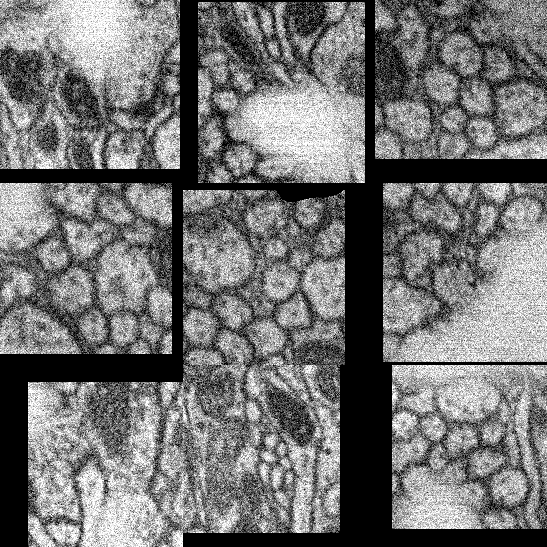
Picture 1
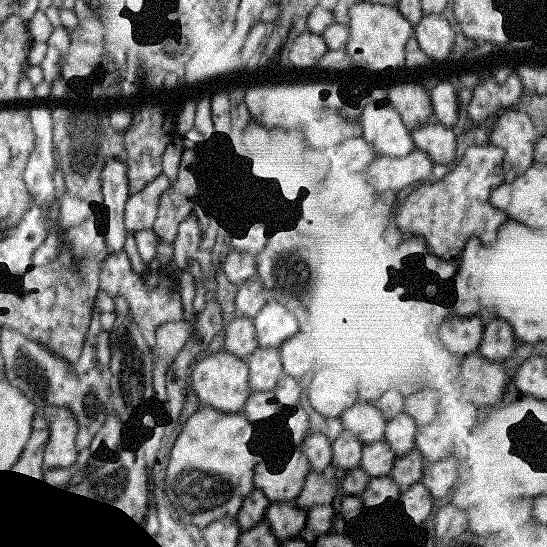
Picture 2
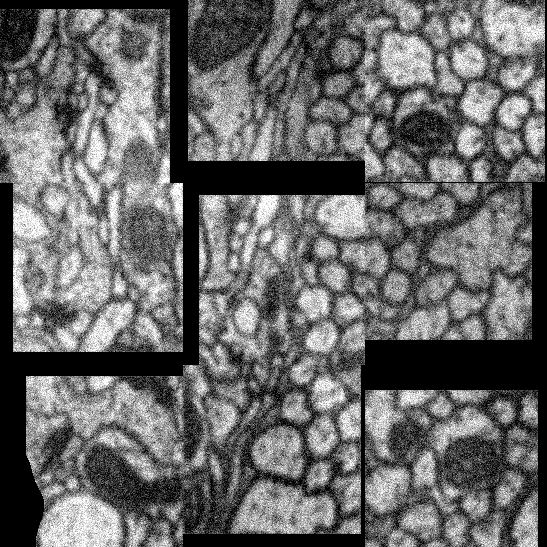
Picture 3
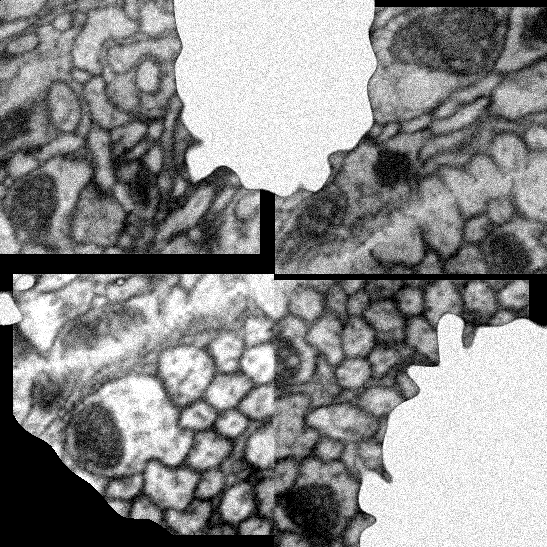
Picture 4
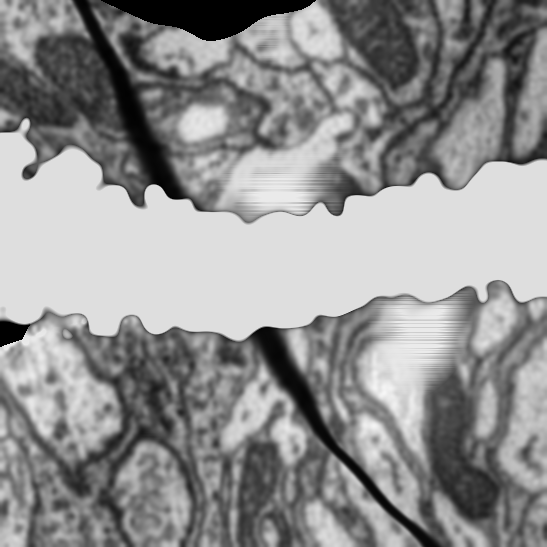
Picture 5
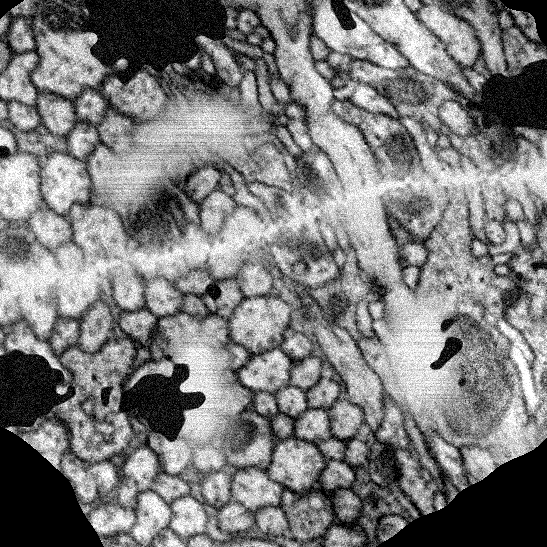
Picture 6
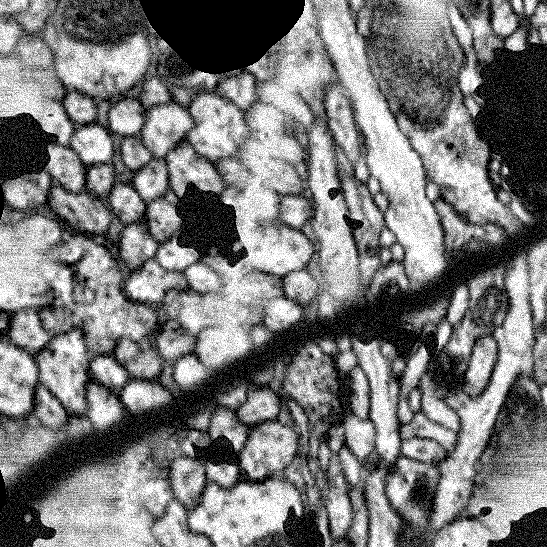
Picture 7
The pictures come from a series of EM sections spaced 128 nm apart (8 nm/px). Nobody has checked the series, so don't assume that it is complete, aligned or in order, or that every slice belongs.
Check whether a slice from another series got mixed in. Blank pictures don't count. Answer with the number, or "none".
5

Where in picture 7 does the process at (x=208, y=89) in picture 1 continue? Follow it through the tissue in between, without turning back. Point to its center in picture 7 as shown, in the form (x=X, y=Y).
(x=219, y=124)

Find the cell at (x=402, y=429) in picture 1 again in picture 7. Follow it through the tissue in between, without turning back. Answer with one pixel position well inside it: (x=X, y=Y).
(x=203, y=281)

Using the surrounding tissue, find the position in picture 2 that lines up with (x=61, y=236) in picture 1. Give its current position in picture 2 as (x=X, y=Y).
(x=481, y=329)

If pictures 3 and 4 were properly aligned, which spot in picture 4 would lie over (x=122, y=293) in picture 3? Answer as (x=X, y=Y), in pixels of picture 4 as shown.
(x=165, y=118)

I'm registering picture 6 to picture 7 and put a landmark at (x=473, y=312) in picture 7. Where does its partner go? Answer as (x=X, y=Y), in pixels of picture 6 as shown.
(x=383, y=91)

